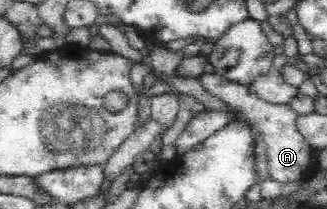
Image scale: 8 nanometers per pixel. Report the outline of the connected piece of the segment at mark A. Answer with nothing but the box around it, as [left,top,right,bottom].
[201,74,311,184]

